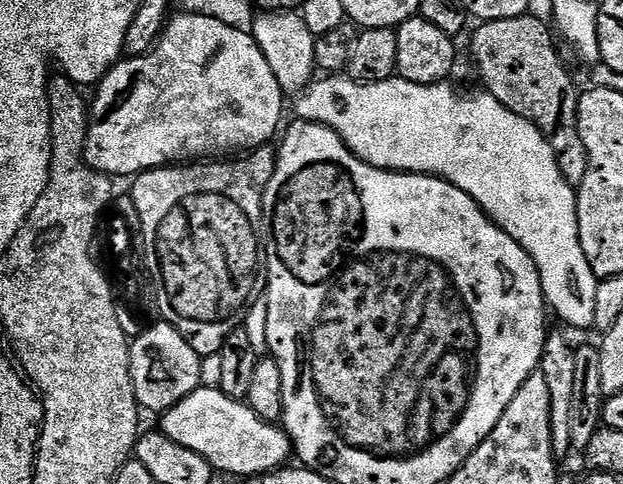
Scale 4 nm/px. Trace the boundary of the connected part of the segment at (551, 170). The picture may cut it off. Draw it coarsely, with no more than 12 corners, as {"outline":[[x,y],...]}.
{"outline":[[339,74],[294,97],[375,168],[448,180],[594,329],[576,189],[487,91]]}

